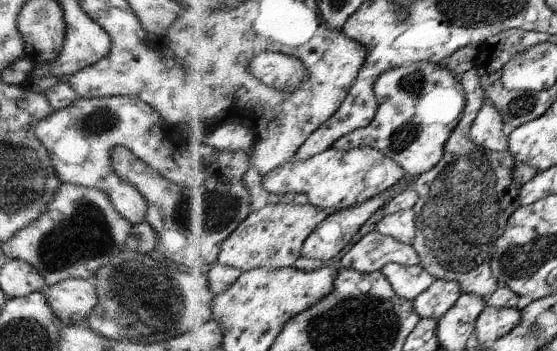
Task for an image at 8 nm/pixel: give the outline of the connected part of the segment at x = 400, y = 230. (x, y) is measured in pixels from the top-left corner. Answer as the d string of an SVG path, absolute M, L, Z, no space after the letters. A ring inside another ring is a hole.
M415 208L398 211L380 220L376 229L384 235L399 239L402 243L414 245L418 233L417 217Z

